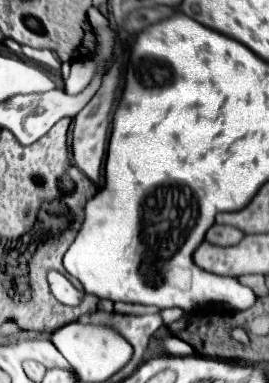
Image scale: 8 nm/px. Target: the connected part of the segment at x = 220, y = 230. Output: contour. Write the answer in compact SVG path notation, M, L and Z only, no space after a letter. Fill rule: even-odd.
M214 225L208 233L206 233L206 241L216 243L216 245L230 245L230 241L242 241L244 239L244 231L236 229L236 227L226 227L226 225Z

